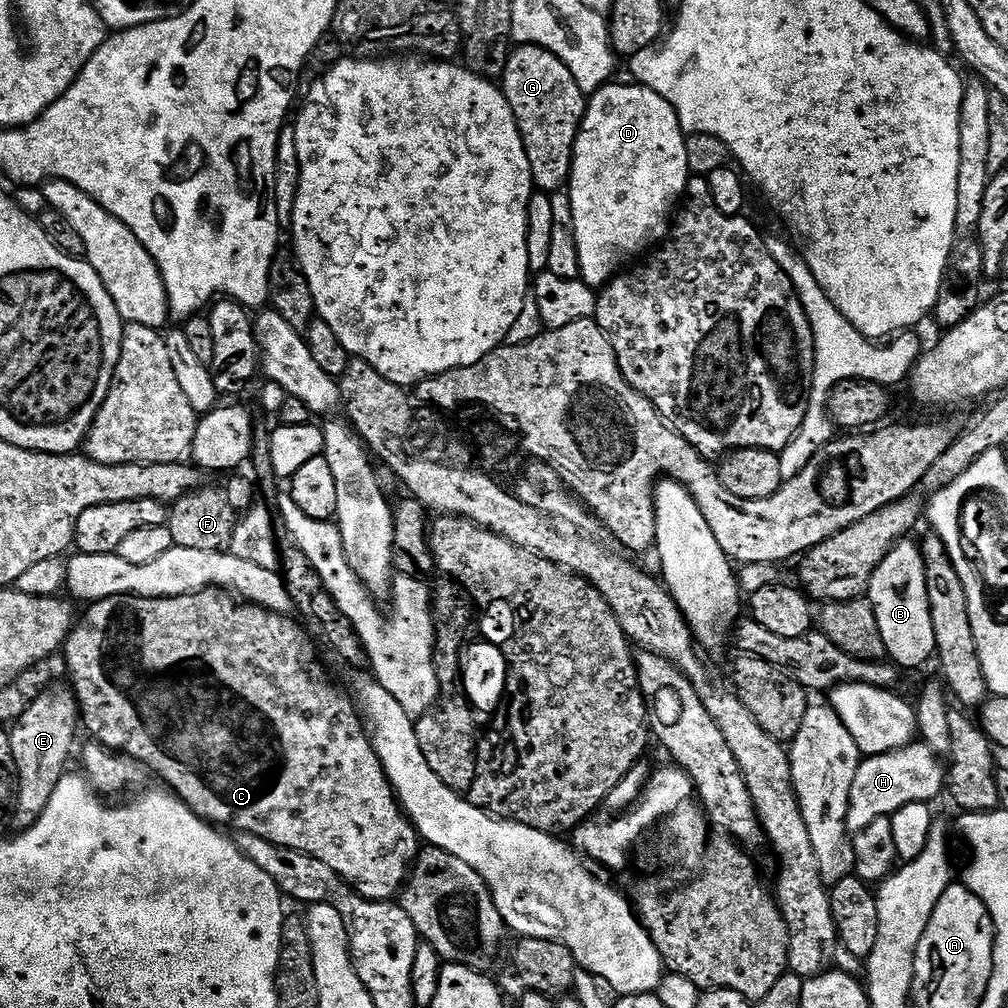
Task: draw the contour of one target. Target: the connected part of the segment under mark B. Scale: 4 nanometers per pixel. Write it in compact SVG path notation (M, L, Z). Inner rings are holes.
M908 538L901 540L890 554L886 554L866 593L878 618L878 630L882 630L882 642L891 663L901 669L922 667L928 659L933 659L936 650L934 626L930 622L930 598L926 594L924 559L919 543L911 544L910 541Z

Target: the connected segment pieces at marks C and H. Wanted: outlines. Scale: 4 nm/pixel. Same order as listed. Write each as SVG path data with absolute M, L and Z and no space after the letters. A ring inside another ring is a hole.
M205 590L202 592L191 592L185 596L178 598L142 598L141 596L111 596L105 600L98 600L87 605L88 613L84 617L79 617L78 623L73 627L72 632L65 640L62 649L62 657L68 663L68 672L72 675L70 686L76 693L76 700L80 703L80 714L82 717L83 727L88 728L88 732L93 741L103 744L105 748L111 752L121 752L123 756L134 758L138 763L144 765L149 773L152 772L160 780L165 780L169 784L167 787L174 793L176 799L183 800L187 808L192 809L194 815L199 816L201 820L208 821L213 826L224 826L220 824L229 824L230 827L236 828L237 833L249 832L258 838L262 838L271 844L277 844L283 848L290 850L298 850L310 854L314 858L318 858L322 862L326 862L330 866L330 870L334 870L341 881L346 882L347 887L356 895L361 896L363 900L387 900L399 897L406 881L410 876L410 869L416 863L417 856L422 851L422 841L420 833L416 831L416 825L411 823L403 808L400 807L400 801L396 799L396 794L392 790L392 783L388 781L388 776L384 772L382 762L376 756L376 751L372 749L372 739L368 736L368 729L364 727L364 721L360 718L360 713L356 710L356 705L347 695L344 696L331 684L328 680L320 677L320 672L316 669L316 664L312 661L312 644L308 641L309 633L305 631L299 623L288 620L287 615L278 612L267 612L264 608L257 608L247 602L237 603L229 593L219 590Z
M913 742L896 752L861 759L858 774L854 774L854 786L850 790L848 831L855 834L866 830L866 826L870 826L870 822L874 822L879 816L891 818L907 804L932 802L945 788L945 765L941 757L929 750L923 742Z

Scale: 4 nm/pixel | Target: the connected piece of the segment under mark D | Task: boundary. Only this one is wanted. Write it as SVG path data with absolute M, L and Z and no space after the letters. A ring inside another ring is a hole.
M616 83L605 84L597 92L591 93L587 101L584 121L574 146L572 178L566 189L574 210L574 238L578 242L580 280L592 290L602 289L621 269L651 253L668 239L674 213L688 191L690 179L686 162L686 133L670 102L643 84Z

